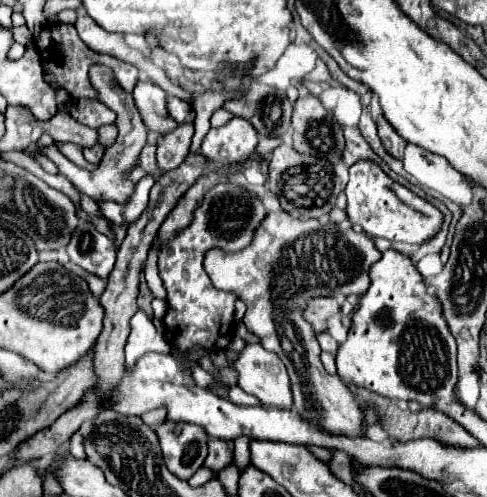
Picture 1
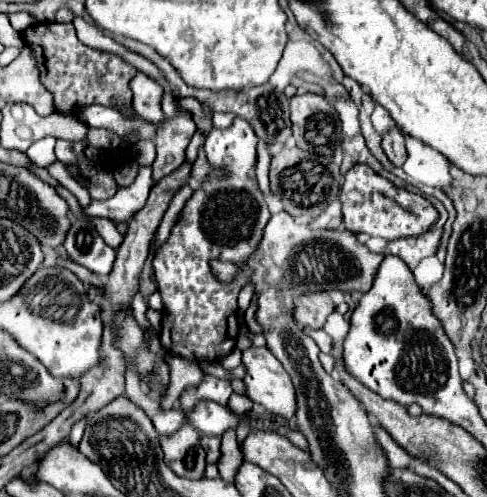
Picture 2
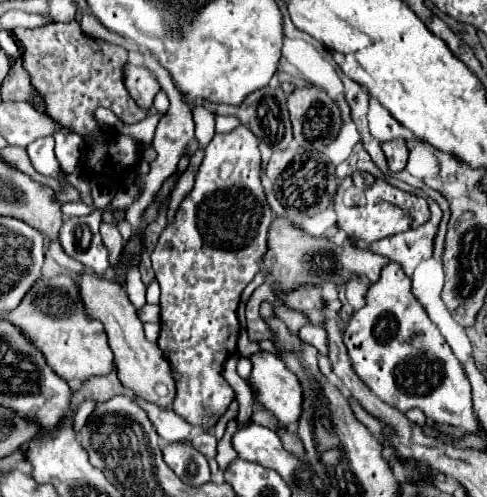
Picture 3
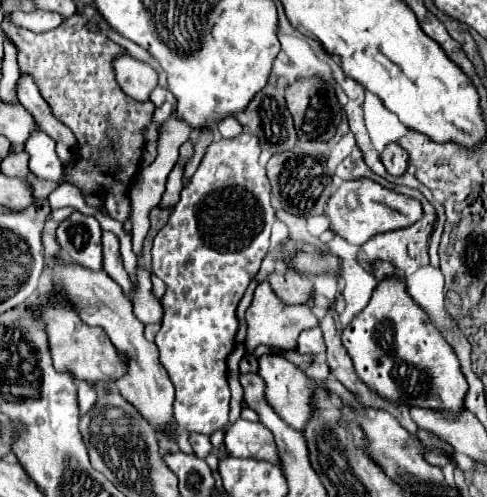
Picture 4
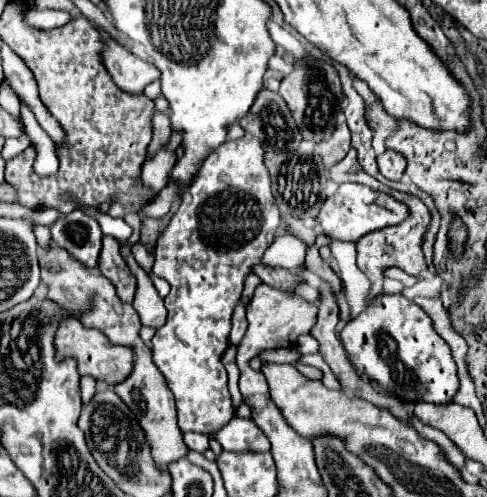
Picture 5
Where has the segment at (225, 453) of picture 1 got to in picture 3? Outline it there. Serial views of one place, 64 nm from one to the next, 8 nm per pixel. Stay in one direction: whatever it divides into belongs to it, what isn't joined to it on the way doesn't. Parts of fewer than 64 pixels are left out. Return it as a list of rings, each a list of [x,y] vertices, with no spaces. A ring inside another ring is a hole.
[[[208,432],[198,434],[198,436],[192,438],[192,444],[194,444],[208,460],[216,456],[216,444],[218,444],[218,440],[214,438],[214,434],[208,434]]]

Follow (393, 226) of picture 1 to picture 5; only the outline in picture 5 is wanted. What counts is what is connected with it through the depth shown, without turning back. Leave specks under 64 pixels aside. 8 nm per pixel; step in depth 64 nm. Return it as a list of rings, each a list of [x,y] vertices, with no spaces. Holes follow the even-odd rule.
[[[344,182],[338,188],[338,192],[334,196],[326,198],[326,202],[322,204],[322,210],[318,214],[318,222],[322,224],[324,234],[328,234],[330,238],[338,238],[338,240],[346,240],[346,242],[358,242],[368,232],[396,226],[396,224],[404,222],[408,216],[410,216],[408,206],[394,200],[392,196],[388,196],[384,192],[376,192],[364,184]]]

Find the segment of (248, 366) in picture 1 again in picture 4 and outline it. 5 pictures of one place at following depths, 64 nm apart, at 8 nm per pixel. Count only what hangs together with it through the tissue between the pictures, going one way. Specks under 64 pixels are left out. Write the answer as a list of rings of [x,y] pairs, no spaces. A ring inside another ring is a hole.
[[[264,354],[258,358],[258,376],[264,380],[266,384],[266,402],[274,408],[274,412],[292,428],[302,430],[308,416],[312,416],[312,388],[316,388],[316,384],[312,384],[312,378],[306,378],[304,372],[284,360],[282,356],[272,356],[272,354]]]

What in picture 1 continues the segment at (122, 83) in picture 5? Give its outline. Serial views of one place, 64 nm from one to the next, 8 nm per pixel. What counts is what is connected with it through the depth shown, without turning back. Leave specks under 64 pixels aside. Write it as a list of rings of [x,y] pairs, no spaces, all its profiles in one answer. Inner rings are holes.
[[[138,82],[132,94],[148,130],[162,136],[178,126],[178,122],[168,114],[168,96],[160,86],[152,82]]]

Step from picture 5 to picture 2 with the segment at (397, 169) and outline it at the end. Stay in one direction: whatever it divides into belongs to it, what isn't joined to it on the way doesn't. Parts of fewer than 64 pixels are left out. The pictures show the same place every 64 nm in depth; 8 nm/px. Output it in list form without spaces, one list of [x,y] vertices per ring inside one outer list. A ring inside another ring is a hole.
[[[396,128],[388,130],[382,136],[382,148],[386,152],[386,156],[392,160],[392,164],[402,166],[406,160],[406,148],[404,148],[404,134]]]

